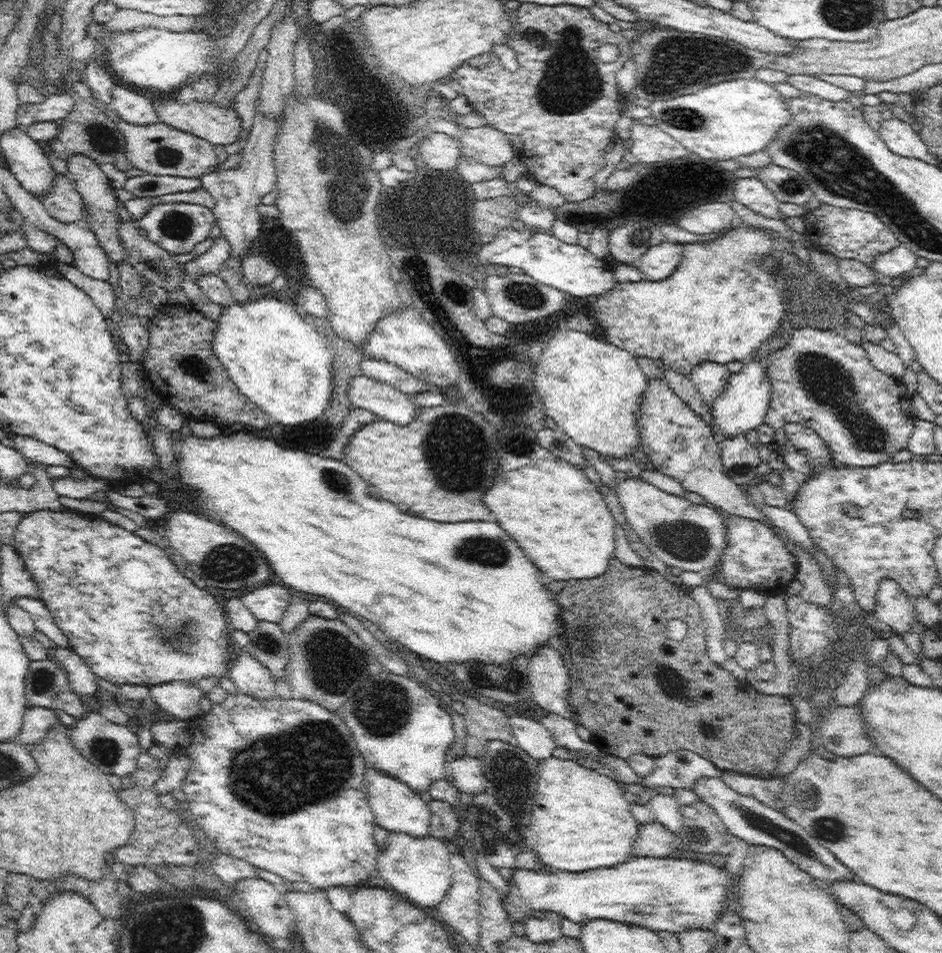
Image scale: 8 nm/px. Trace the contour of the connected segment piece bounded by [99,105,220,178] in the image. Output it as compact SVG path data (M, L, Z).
M110 106L99 107L116 121L120 131L124 133L126 157L132 162L134 168L152 175L182 176L184 178L200 178L206 173L216 173L220 169L217 164L216 146L211 142L180 131L160 120L151 126L128 124L119 118L116 111L111 110Z

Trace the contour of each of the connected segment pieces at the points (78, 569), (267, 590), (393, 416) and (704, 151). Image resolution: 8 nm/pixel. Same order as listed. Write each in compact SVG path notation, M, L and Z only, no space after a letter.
M66 508L62 512L52 512L51 510L40 510L27 513L20 524L16 526L14 532L14 548L16 552L26 563L26 568L36 581L40 589L40 599L46 603L46 607L50 615L54 618L54 622L60 627L64 636L68 639L71 648L76 654L79 654L84 662L90 667L92 672L108 682L112 682L116 686L120 684L140 684L144 686L154 686L154 684L166 684L166 682L187 682L188 684L198 684L202 678L216 678L220 680L222 676L228 676L230 664L232 662L233 649L229 645L230 626L228 626L228 618L225 614L224 606L218 603L218 600L212 594L206 591L206 588L199 588L194 585L192 580L186 578L180 571L168 552L156 544L150 544L146 540L142 540L140 536L132 534L132 532L116 528L116 525L106 521L99 515L90 513L82 513Z
M266 584L262 588L247 592L241 599L256 619L279 624L292 597L282 585Z
M366 375L352 379L348 397L354 408L374 412L379 419L398 426L408 426L408 422L416 418L416 412L419 410L410 396L391 384L382 383Z
M756 77L714 83L694 94L680 95L668 100L654 100L648 106L648 110L654 117L656 126L672 135L680 145L702 158L722 160L728 166L732 166L734 158L738 156L764 150L779 135L780 130L792 122L792 114L788 109L786 97L774 86Z

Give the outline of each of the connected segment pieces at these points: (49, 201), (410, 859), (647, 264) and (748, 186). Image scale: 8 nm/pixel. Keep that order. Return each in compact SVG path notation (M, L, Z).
M56 173L54 188L38 198L50 216L63 223L83 223L84 201L76 189L74 180L66 174Z
M391 833L388 838L388 848L378 850L378 854L376 875L384 879L387 887L398 892L410 903L436 907L453 884L451 853L444 839L431 836L416 838L404 833Z
M662 241L648 248L638 260L636 267L647 280L660 282L676 270L682 260L682 250L684 250L683 244Z
M758 177L738 179L738 184L734 184L734 198L736 202L768 218L786 218L778 209L781 202Z

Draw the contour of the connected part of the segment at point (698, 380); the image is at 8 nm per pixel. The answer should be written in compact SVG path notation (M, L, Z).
M698 363L690 378L695 388L700 392L706 405L713 406L726 389L726 384L731 376L726 365L716 363Z

